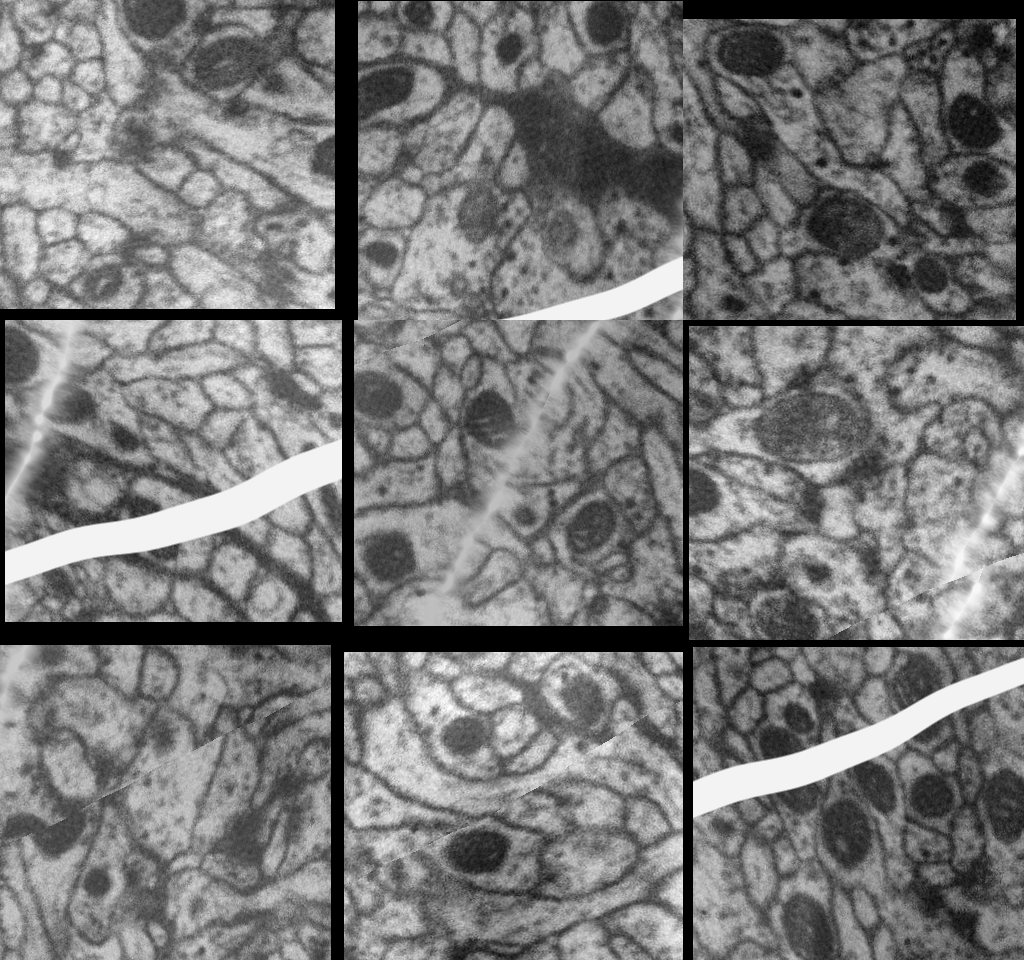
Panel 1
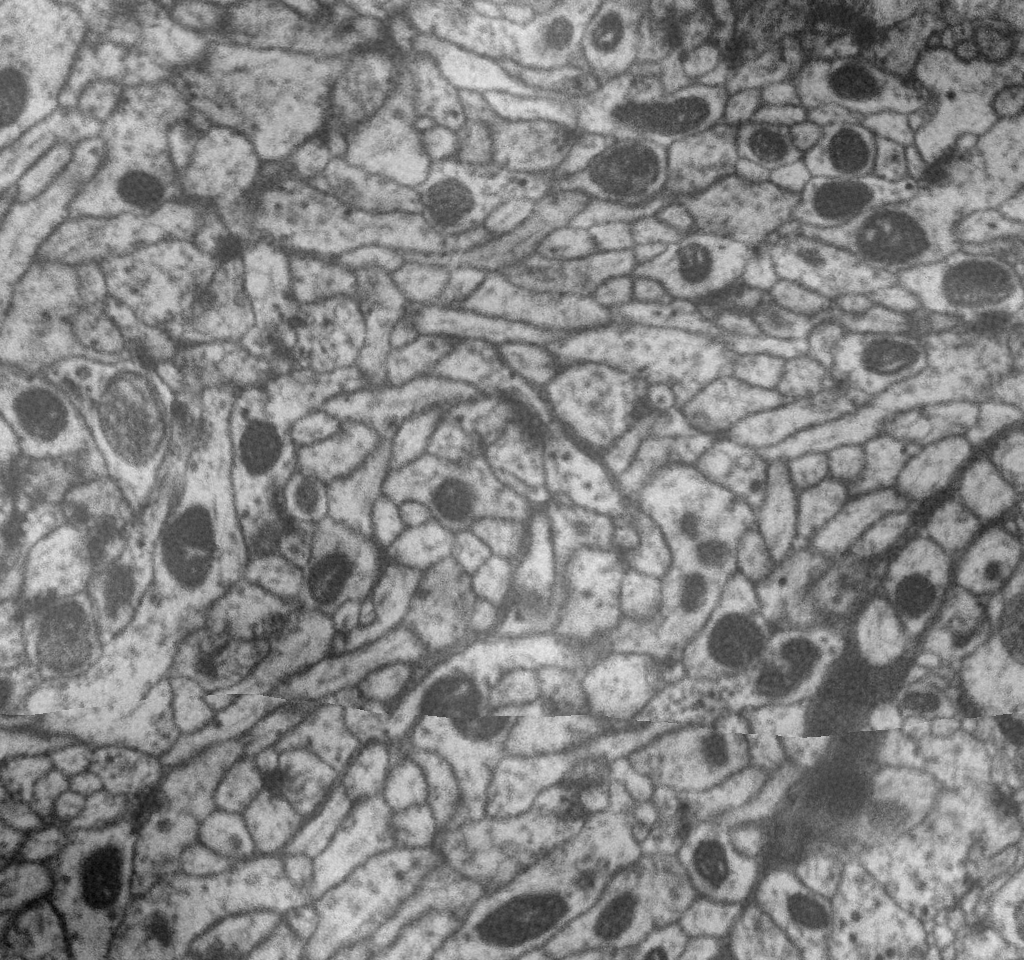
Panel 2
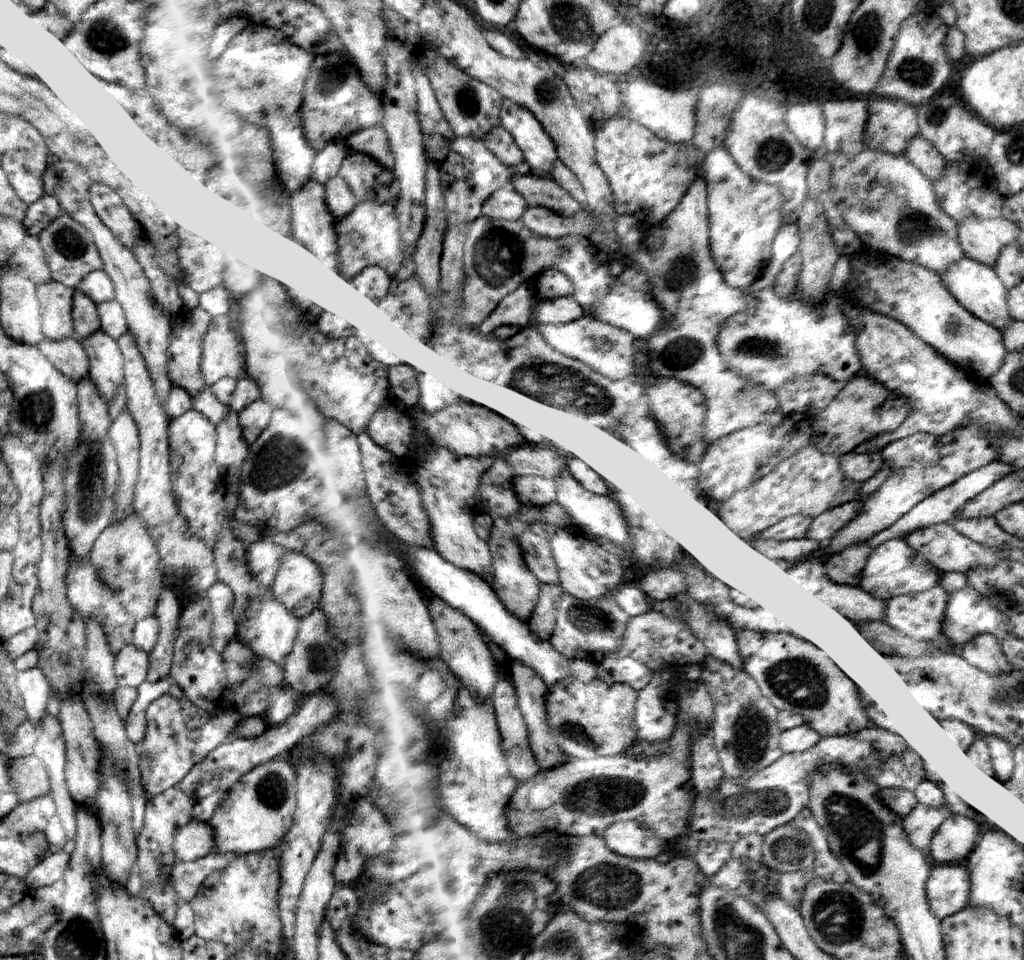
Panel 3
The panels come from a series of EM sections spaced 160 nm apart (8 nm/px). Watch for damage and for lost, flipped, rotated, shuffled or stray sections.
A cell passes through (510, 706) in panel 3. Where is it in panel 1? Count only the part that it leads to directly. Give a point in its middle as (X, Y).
(886, 634)

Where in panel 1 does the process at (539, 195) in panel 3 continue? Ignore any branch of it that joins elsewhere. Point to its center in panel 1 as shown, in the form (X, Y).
(190, 361)

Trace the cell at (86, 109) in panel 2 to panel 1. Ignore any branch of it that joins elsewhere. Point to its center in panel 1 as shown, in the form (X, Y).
(157, 674)

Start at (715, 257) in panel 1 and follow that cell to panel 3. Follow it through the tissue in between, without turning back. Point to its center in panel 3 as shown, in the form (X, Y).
(223, 352)

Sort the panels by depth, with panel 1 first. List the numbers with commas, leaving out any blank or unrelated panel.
1, 2, 3

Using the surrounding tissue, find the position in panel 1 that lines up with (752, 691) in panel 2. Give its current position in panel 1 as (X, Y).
(673, 94)

